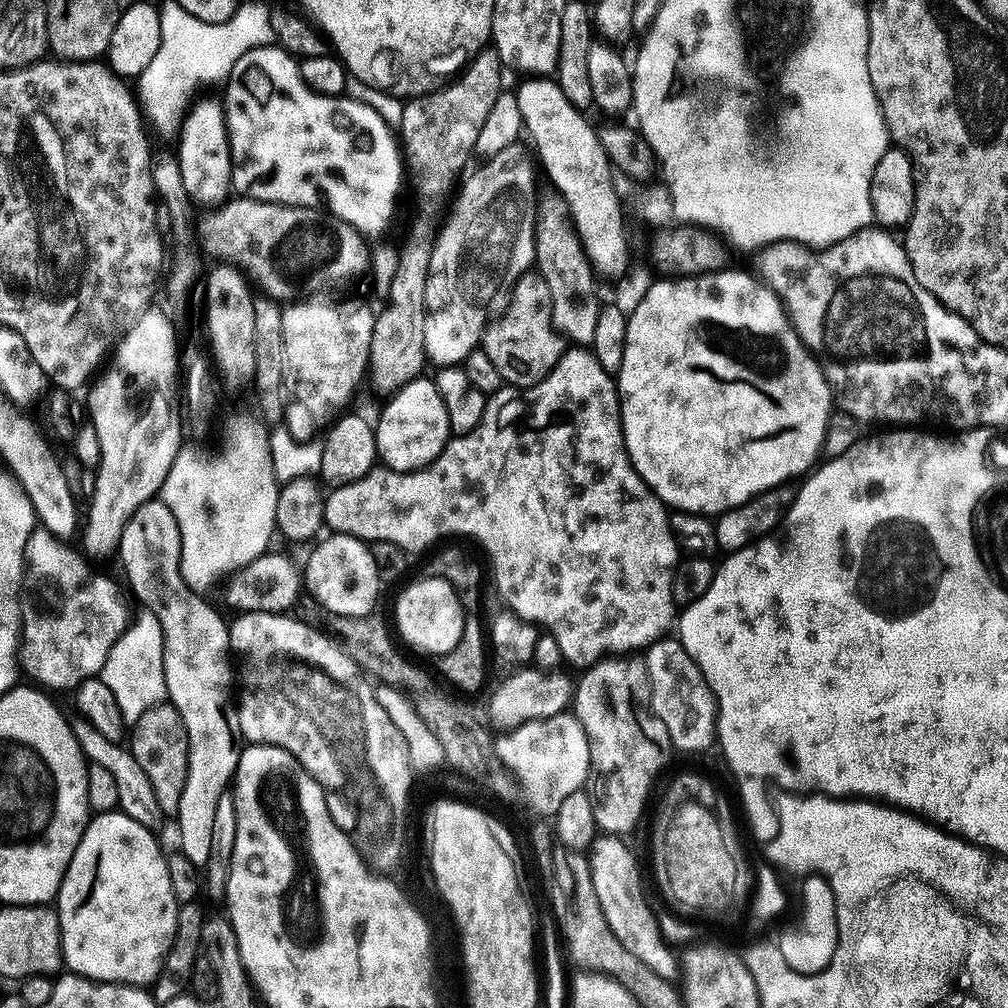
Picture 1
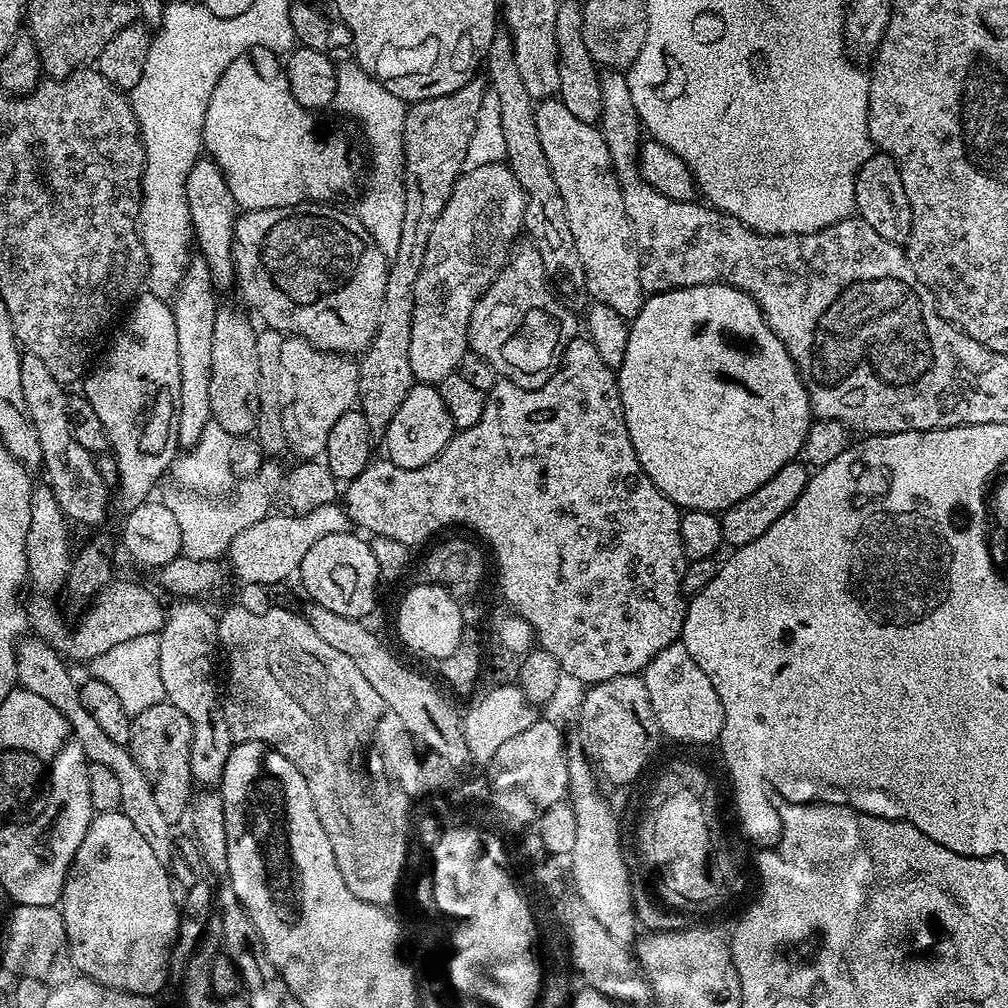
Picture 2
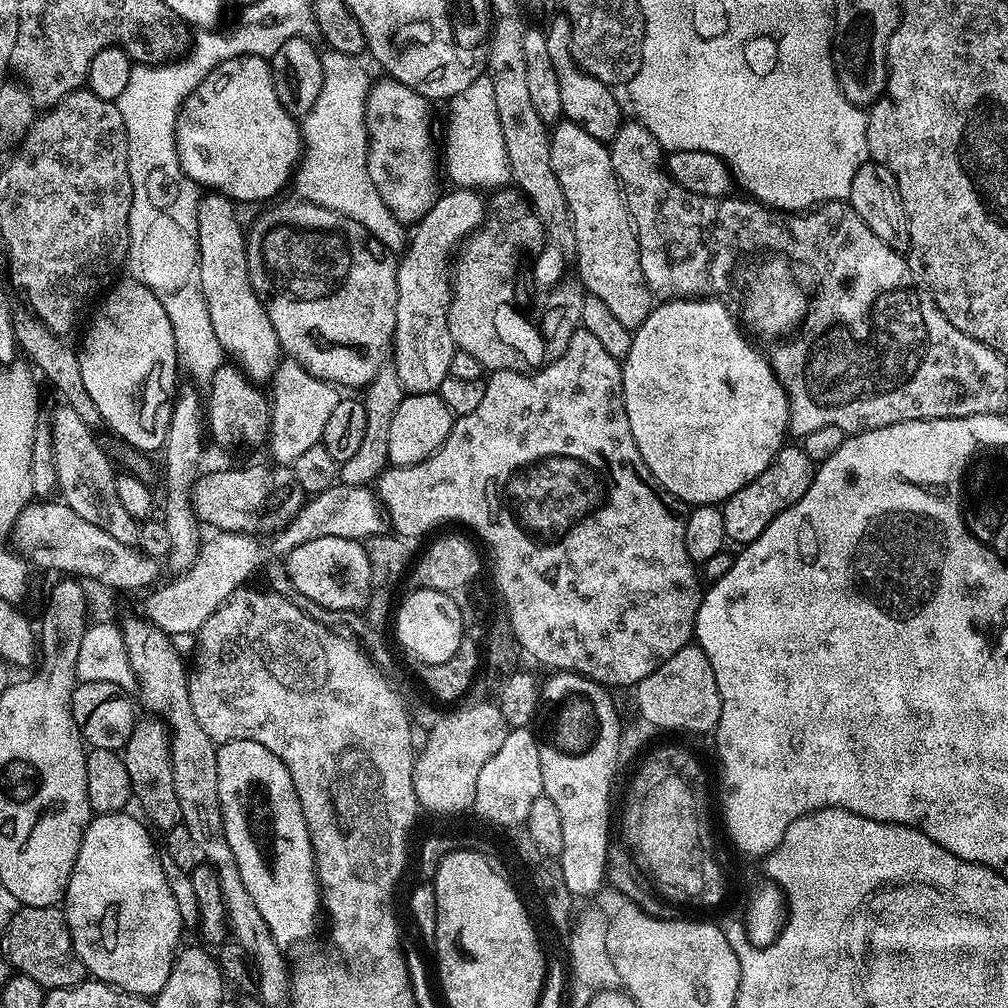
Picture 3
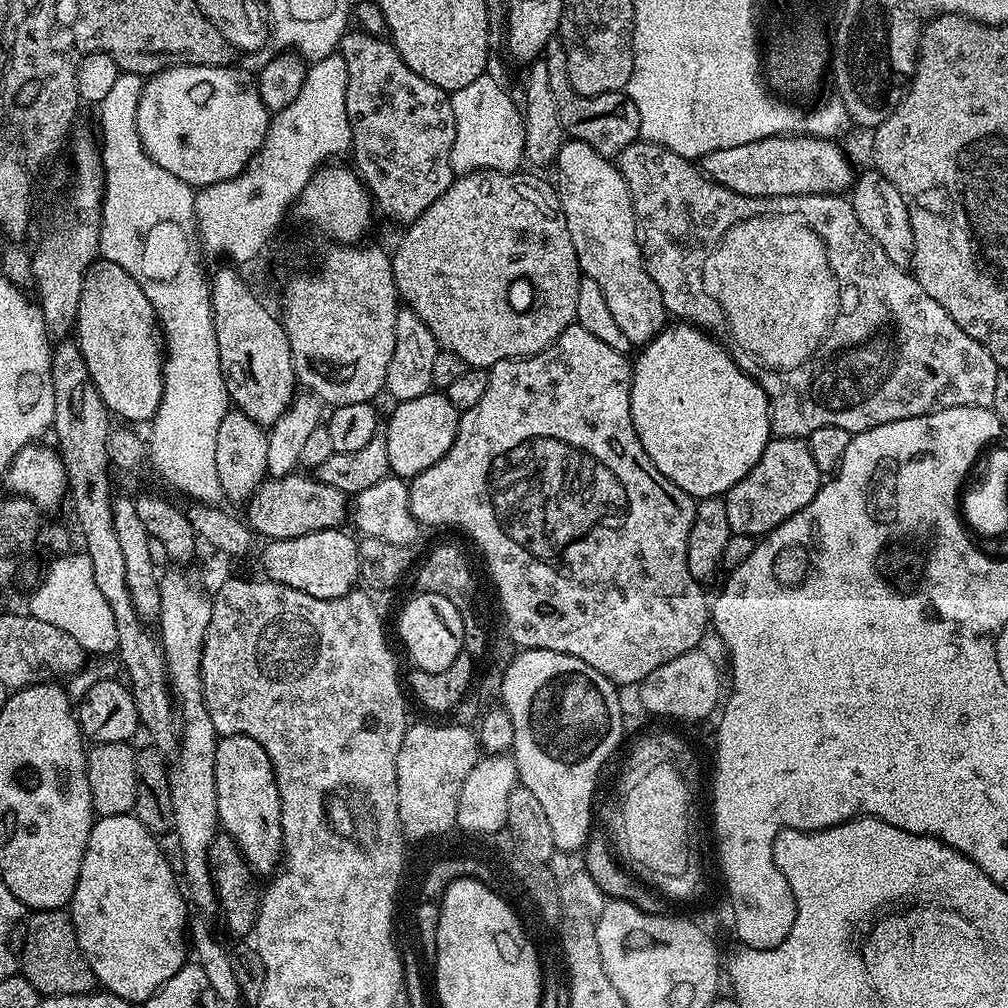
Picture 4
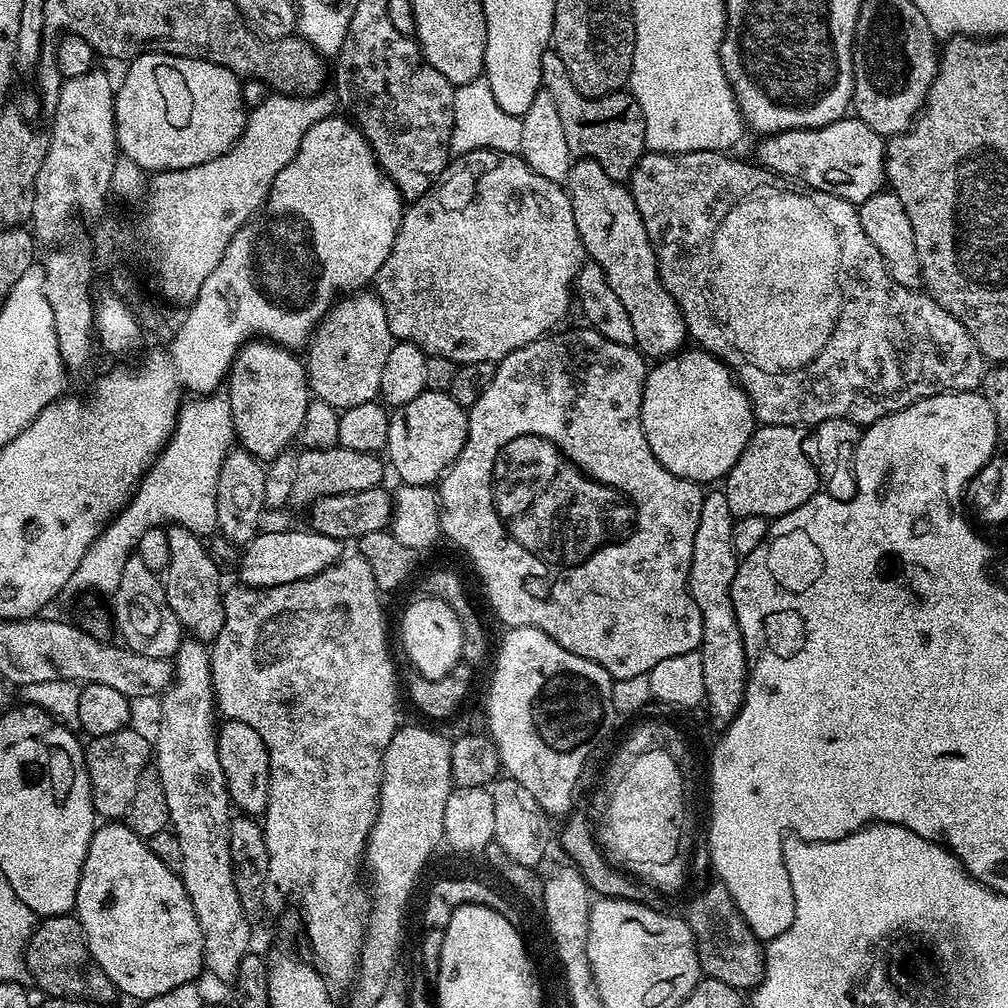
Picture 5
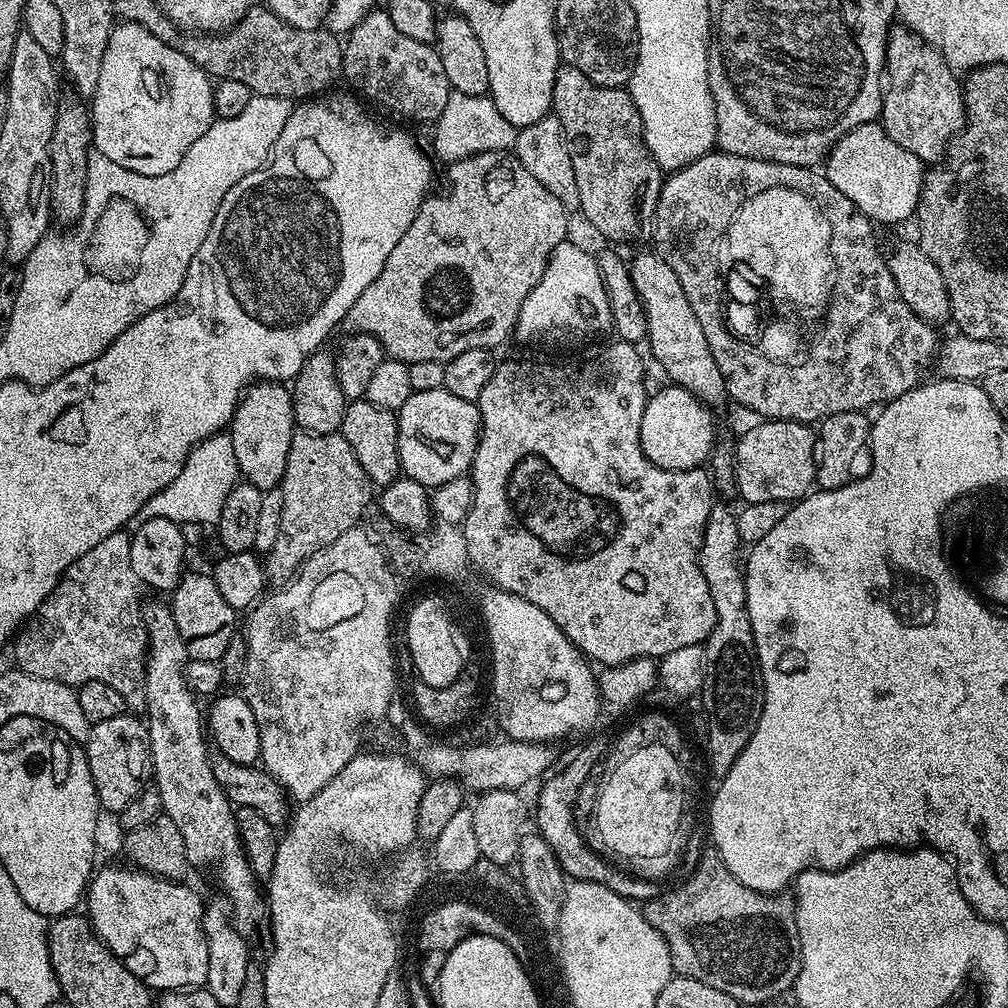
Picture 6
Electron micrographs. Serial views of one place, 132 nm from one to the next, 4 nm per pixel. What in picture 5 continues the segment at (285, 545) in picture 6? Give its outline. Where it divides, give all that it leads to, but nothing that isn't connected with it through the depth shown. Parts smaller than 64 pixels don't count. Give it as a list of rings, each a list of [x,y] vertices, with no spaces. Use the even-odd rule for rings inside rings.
[[[339,446],[326,450],[304,448],[297,455],[296,461],[298,466],[295,467],[294,490],[291,499],[293,505],[305,504],[305,506],[311,506],[316,500],[322,499],[323,496],[370,490],[371,488],[381,487],[385,483],[385,461],[374,452],[359,452]]]

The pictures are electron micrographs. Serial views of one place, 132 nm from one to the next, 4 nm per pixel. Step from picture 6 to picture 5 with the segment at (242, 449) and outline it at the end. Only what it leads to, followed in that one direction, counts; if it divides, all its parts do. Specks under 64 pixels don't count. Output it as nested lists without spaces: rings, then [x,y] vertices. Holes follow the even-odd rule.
[[[263,338],[244,345],[232,359],[226,377],[226,395],[232,430],[239,447],[256,460],[267,462],[289,451],[291,440],[300,435],[302,417],[310,399],[308,373],[295,351],[282,348]]]

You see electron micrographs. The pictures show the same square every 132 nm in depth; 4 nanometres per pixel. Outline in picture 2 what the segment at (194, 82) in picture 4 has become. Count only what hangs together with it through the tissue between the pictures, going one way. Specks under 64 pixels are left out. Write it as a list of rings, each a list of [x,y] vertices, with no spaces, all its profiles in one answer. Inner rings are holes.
[[[268,48],[246,50],[218,78],[206,106],[202,148],[224,171],[226,186],[234,194],[237,209],[253,212],[271,208],[295,208],[309,202],[332,202],[356,180],[348,157],[348,140],[332,128],[319,124],[317,113],[298,106],[290,94],[281,57]]]

